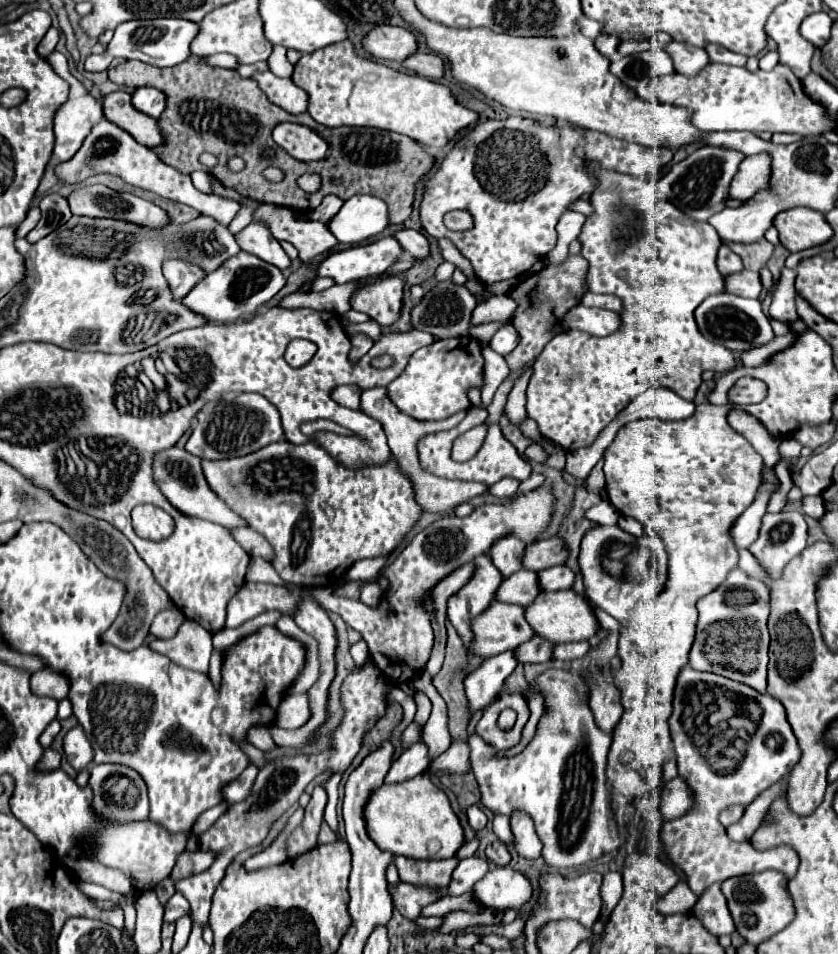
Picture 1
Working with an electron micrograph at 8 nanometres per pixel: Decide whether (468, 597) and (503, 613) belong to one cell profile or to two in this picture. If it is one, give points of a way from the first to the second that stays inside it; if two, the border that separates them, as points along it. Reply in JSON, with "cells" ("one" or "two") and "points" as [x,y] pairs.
{"cells":"two","points":[[484,659],[481,655],[470,651],[474,642],[471,622],[479,614],[482,614],[496,599]]}

